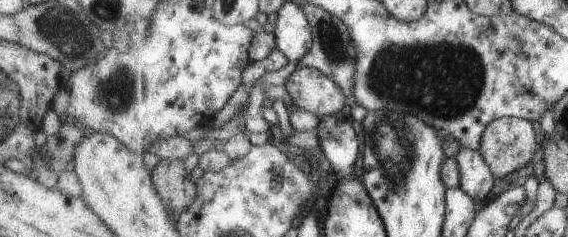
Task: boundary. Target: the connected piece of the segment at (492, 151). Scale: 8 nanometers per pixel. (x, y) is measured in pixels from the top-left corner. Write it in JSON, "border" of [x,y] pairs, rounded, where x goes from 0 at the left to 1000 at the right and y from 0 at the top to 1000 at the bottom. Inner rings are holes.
{"border":[[[884,494],[868,506],[857,532],[843,637],[861,688],[871,751],[887,751],[937,684],[940,641],[949,624],[949,599],[944,540],[930,502]]]}

